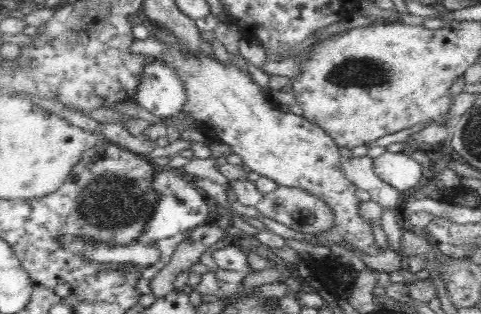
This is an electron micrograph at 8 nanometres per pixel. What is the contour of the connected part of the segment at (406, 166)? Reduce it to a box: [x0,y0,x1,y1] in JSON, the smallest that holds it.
[373,150,422,192]

